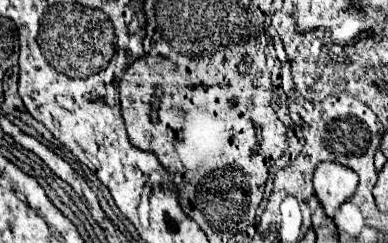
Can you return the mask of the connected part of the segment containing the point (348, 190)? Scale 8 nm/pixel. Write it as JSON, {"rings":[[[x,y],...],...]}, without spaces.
{"rings":[[[323,161],[313,175],[313,187],[327,217],[333,217],[341,203],[345,203],[357,189],[357,175],[349,167],[335,161]]]}

